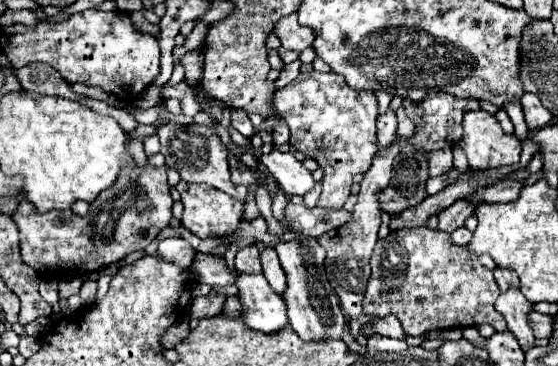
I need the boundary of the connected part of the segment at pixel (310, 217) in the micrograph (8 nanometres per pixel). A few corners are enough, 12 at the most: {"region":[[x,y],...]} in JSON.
{"region":[[287,203],[287,223],[321,237],[347,223],[351,213]]}

